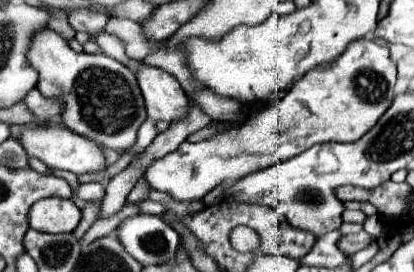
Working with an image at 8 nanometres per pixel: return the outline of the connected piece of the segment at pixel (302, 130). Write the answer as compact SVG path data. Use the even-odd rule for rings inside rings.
M369 37L355 39L331 67L325 67L323 71L309 71L303 79L299 79L291 87L291 91L287 91L285 97L271 103L267 109L251 115L243 125L233 127L229 131L221 131L213 135L209 141L199 143L185 141L173 153L151 163L151 167L145 171L145 177L155 191L167 193L177 201L193 201L205 197L221 183L231 183L253 171L267 169L275 163L287 161L317 143L329 143L329 141L353 143L361 139L377 123L377 119L391 107L395 95L395 77L397 77L397 65L391 61L389 49L385 45L377 45L377 41Z

